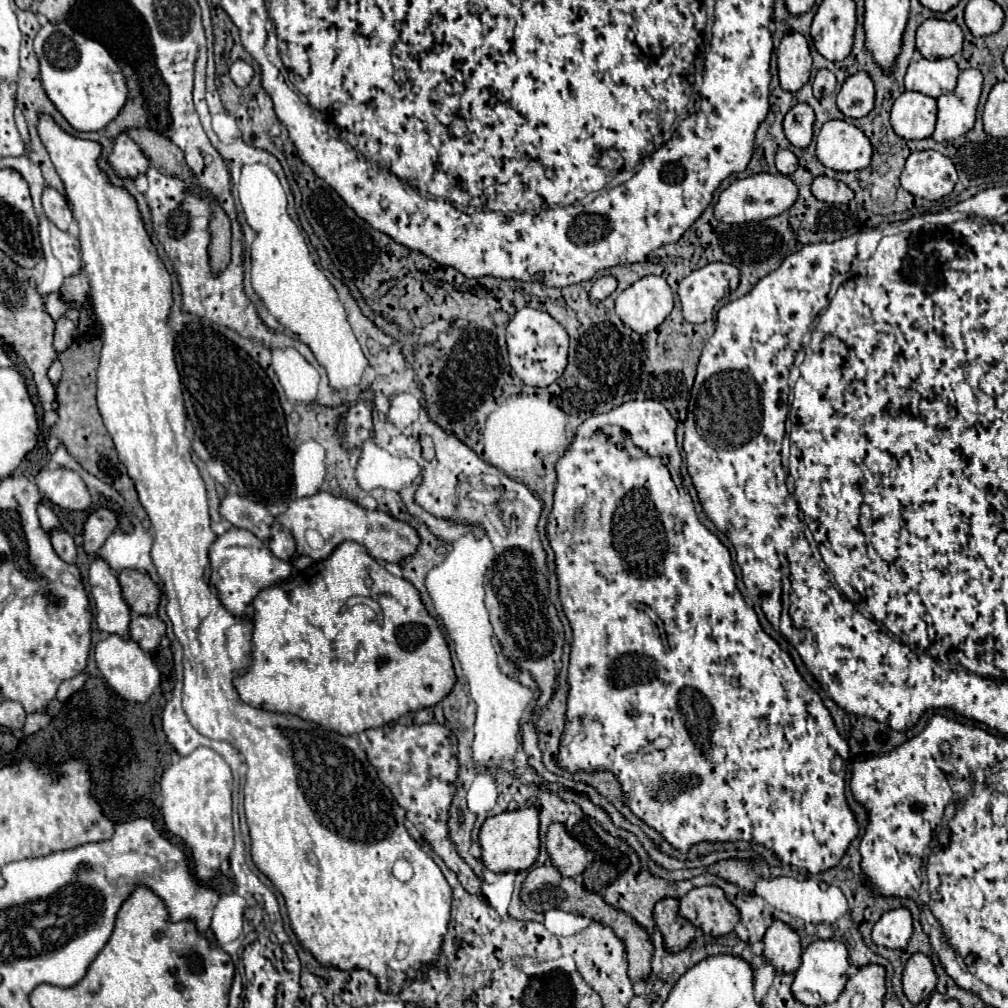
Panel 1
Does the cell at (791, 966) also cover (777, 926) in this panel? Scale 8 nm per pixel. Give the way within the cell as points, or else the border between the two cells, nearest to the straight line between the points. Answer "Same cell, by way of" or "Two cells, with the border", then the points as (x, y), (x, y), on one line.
Same cell, by way of (791, 965)

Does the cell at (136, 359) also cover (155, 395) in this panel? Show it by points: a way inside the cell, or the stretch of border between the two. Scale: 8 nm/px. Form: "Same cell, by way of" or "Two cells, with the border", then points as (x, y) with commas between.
Same cell, by way of (147, 374)

